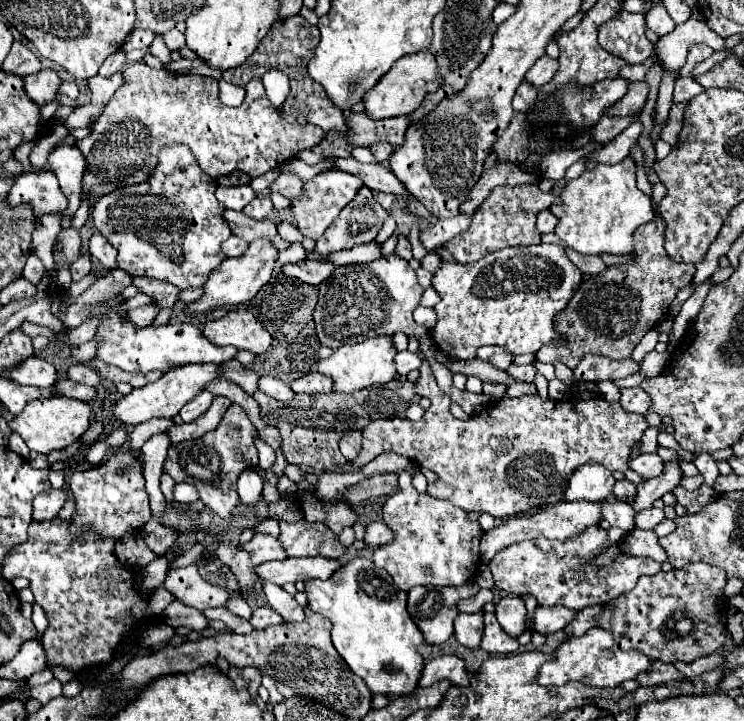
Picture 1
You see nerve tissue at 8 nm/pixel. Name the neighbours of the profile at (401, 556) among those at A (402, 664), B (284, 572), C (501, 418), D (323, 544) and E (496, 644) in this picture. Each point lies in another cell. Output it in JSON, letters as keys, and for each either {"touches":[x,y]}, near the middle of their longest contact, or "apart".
{"A":{"touches":[388,573]},"B":"apart","C":{"touches":[453,503]},"D":"apart","E":"apart"}

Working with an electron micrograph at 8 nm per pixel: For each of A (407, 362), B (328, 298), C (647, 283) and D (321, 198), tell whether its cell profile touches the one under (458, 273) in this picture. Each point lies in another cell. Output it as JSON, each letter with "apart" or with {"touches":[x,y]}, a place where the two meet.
{"A":"apart","B":{"touches":[434,341]},"C":{"touches":[565,308]},"D":"apart"}

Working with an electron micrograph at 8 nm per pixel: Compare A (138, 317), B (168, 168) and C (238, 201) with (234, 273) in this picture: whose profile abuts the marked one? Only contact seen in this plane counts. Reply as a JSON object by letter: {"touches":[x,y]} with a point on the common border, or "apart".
{"A":"apart","B":{"touches":[213,270]},"C":"apart"}

